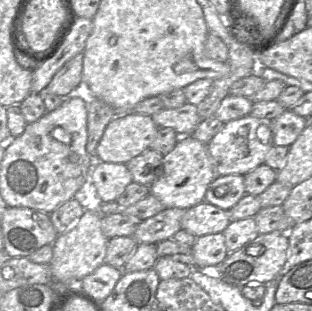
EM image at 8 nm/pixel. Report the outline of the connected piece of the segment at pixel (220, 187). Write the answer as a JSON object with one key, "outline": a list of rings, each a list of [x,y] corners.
{"outline":[[[220,175],[210,183],[204,200],[218,208],[229,211],[245,194],[244,176]]]}

